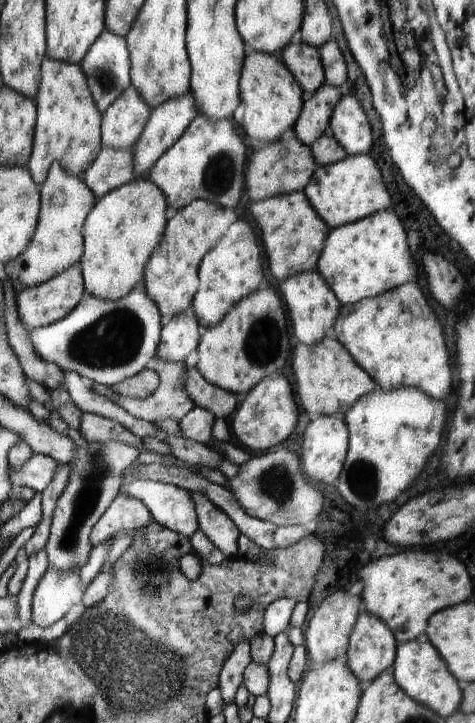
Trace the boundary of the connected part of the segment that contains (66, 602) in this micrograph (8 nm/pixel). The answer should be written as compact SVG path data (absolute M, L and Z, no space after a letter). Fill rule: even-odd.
M48 565L32 597L31 620L35 625L39 628L52 626L74 604L82 603L87 586L82 582L80 571L80 567L60 570L54 565Z

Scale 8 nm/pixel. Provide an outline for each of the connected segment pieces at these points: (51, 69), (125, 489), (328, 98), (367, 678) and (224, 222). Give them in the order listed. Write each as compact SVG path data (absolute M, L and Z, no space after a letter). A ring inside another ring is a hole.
M45 56L41 62L39 91L34 101L37 108L36 124L33 134L33 149L26 168L29 170L36 186L40 188L41 184L44 184L45 178L55 161L59 161L59 164L69 175L82 177L83 172L86 172L86 169L92 164L102 148L102 113L95 105L81 66L71 65Z
M158 481L122 483L119 492L142 502L154 521L190 539L199 529L194 501L186 489Z
M325 82L303 102L302 110L292 128L300 142L311 147L328 130L334 105L346 90L347 88L335 87Z
M362 609L354 623L346 656L348 668L355 674L362 687L366 687L373 680L376 680L380 673L391 671L397 655L397 645L395 636L388 625Z
M204 199L189 202L186 206L178 209L173 218L167 220L160 244L148 259L142 282L145 292L156 303L161 316L178 316L190 308L193 296L199 287L198 264L208 254L208 251L216 246L218 238L224 236L228 226L230 226L230 220L224 216L224 207Z

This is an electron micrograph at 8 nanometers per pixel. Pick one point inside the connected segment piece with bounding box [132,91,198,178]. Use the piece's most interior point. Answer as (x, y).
(167, 122)

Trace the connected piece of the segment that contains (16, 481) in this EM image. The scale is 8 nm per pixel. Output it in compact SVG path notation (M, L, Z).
M32 454L18 471L9 468L13 492L16 494L23 487L29 487L32 491L42 494L55 477L58 465L59 462L49 456Z

